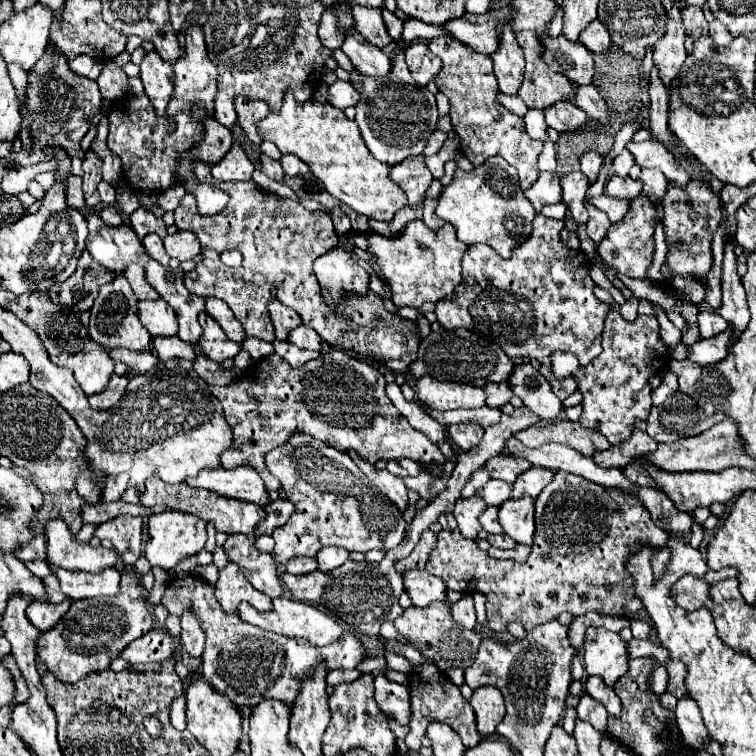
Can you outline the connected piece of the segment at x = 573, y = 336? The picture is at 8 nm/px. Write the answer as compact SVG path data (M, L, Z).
M537 215L533 221L531 237L519 245L511 259L503 259L489 245L471 245L463 255L463 283L455 289L449 299L437 303L435 315L445 329L465 327L487 341L497 343L507 357L527 357L537 359L543 371L549 371L549 351L561 349L575 353L581 365L587 365L601 353L601 327L605 325L605 315L611 305L595 297L597 283L591 279L591 261L583 251L575 251L565 245L561 231L565 229L565 219L549 219Z

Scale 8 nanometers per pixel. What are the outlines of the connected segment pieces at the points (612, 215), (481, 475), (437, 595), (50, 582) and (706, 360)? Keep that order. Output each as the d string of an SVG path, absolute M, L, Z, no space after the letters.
M599 195L599 197L593 197L591 203L595 207L599 207L601 211L607 213L609 221L611 223L617 223L625 217L625 213L629 211L629 199L615 199L615 197L607 197L607 195Z
M481 468L479 471L475 471L475 473L469 477L469 481L465 483L465 487L463 487L463 497L475 495L487 481L489 481L489 474L485 469Z
M425 569L405 571L403 583L405 583L405 591L409 593L413 605L417 607L425 607L431 601L445 599L445 593L447 593L443 581L439 577L429 575Z
M49 575L49 577L45 577L43 581L47 581L47 597L50 603L59 604L65 599L69 599L69 597L65 597L65 595L59 589L59 583L57 583L57 577L55 575Z
M733 325L727 327L727 331L723 331L721 335L713 337L713 339L703 339L699 343L695 343L693 347L689 347L691 351L691 361L701 363L701 365L715 365L721 359L725 359L727 349L731 345L733 339Z

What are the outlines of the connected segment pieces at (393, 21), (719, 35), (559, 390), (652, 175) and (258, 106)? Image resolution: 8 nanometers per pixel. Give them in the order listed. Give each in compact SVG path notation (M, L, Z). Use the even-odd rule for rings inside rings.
M385 7L381 9L381 13L383 13L383 19L385 19L385 25L387 25L387 33L391 35L391 39L393 41L401 41L401 31L403 31L403 21L395 15L395 13L391 13L391 11L387 11Z
M713 21L711 25L709 25L709 35L713 37L713 41L717 43L717 45L721 45L721 47L729 47L729 43L733 41L733 35L727 31L727 27L725 25L721 25L719 21Z
M551 375L549 381L551 381L551 385L553 385L553 393L555 393L559 399L567 399L567 397L577 389L577 385L575 385L573 379L555 379L555 377Z
M633 165L631 167L631 177L643 183L641 195L645 195L645 197L655 195L657 199L663 199L665 197L667 179L665 179L665 175L661 175L661 171L657 171L657 169L643 169L643 167Z
M236 96L234 99L235 111L237 113L237 123L243 127L247 137L253 143L261 143L257 135L257 121L261 121L269 113L269 105L255 101L255 99L246 99L242 96Z

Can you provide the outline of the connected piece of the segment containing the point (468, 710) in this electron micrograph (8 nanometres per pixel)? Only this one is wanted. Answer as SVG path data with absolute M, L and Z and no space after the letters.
M431 665L417 667L417 669L413 671L413 675L411 675L411 685L409 685L409 689L411 689L411 711L413 711L411 721L409 721L411 731L409 731L409 735L405 737L405 745L407 745L409 749L413 749L413 751L419 749L421 737L425 735L425 729L427 729L429 721L441 721L441 723L445 723L445 719L447 719L447 725L453 727L453 729L459 733L459 737L461 737L461 741L465 747L475 747L477 743L483 741L483 735L477 731L473 708L470 703L463 698L459 687L453 685L453 683L447 679L447 675L443 675L441 671L437 671L437 669L431 667Z

